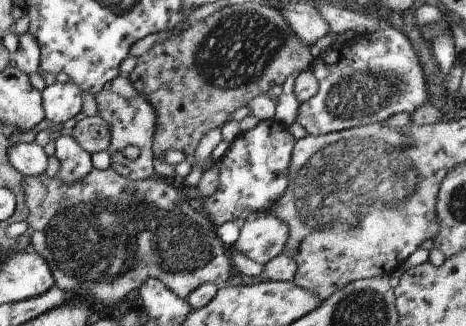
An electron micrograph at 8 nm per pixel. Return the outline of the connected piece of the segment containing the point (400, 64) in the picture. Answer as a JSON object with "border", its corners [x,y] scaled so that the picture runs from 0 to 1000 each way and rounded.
{"border":[[[824,77],[800,101],[766,104],[758,123],[762,129],[717,135],[667,190],[663,221],[678,239],[682,267],[672,294],[637,322],[631,362],[659,414],[695,414],[770,383],[815,377],[852,344],[880,347],[914,313],[916,248],[878,120],[861,104],[856,83]]]}

